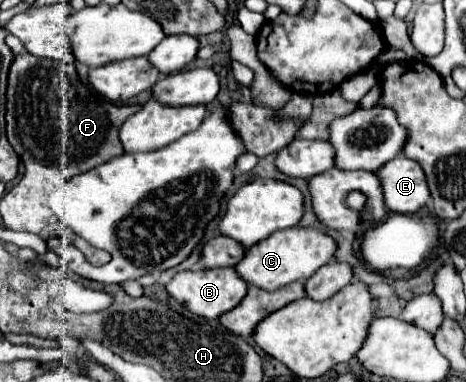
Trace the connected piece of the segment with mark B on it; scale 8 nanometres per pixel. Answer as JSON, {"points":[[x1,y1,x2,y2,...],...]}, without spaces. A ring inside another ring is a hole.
{"points":[[220,267,220,269,196,269,196,271,182,271,178,273,168,285,168,293,180,301,188,311,206,319,218,319,220,315,232,311,246,295,248,285,236,273,234,267]]}

